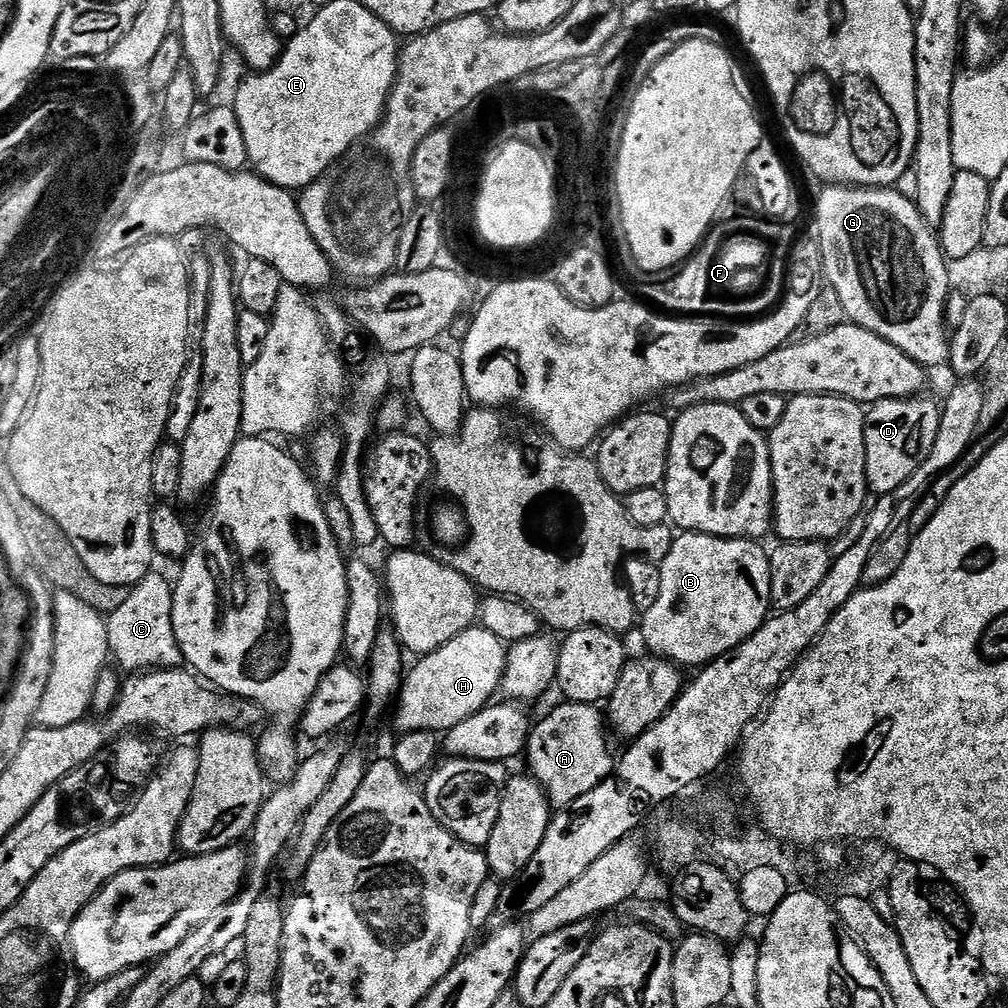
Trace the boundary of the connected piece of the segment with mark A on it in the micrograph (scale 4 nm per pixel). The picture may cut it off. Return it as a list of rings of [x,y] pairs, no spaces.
[[[560,702],[553,712],[531,725],[528,734],[528,768],[533,780],[538,781],[553,809],[569,808],[582,794],[590,794],[614,771],[614,755],[608,745],[609,733],[601,709],[595,704]]]

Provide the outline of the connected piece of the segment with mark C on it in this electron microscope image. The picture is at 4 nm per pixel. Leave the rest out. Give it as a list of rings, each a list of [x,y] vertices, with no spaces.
[[[149,572],[136,584],[126,602],[107,619],[107,642],[111,657],[134,674],[141,671],[177,668],[183,665],[181,647],[173,628],[173,585],[161,576]]]

